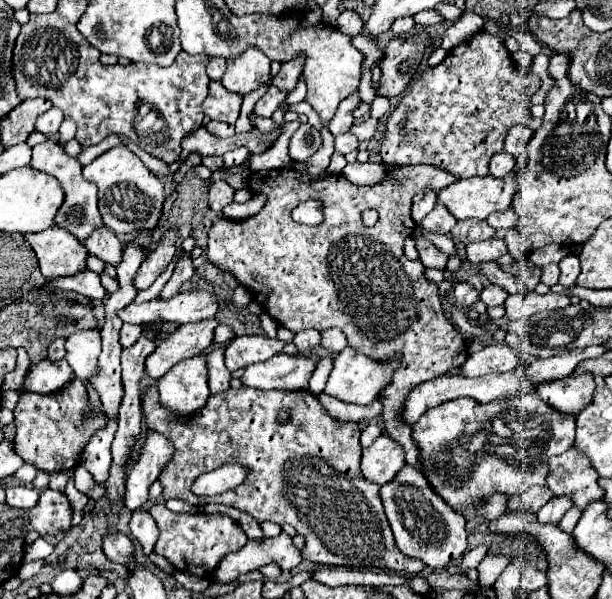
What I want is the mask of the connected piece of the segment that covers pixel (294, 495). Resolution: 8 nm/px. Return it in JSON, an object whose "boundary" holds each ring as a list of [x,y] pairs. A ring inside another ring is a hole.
{"boundary":[[[150,388],[142,402],[144,414],[146,414],[146,426],[150,430],[156,430],[164,434],[176,448],[172,462],[164,468],[164,474],[160,474],[160,482],[164,486],[164,498],[180,498],[194,506],[204,506],[208,502],[224,504],[238,508],[242,512],[248,512],[254,520],[264,522],[278,522],[278,524],[290,524],[306,538],[304,546],[304,560],[326,564],[326,566],[350,566],[350,568],[380,568],[380,570],[394,570],[400,574],[420,574],[426,566],[420,560],[412,560],[404,554],[400,554],[394,534],[388,526],[382,498],[380,498],[380,486],[368,482],[360,472],[360,426],[356,422],[340,422],[328,416],[328,412],[322,408],[320,400],[308,392],[288,392],[288,390],[254,390],[254,388],[228,388],[226,392],[212,394],[206,402],[206,406],[194,414],[192,420],[186,424],[178,422],[174,414],[168,414],[158,404],[158,390]],[[282,408],[290,408],[292,416],[286,424],[276,422],[276,414]],[[224,462],[244,462],[244,466],[252,468],[244,484],[240,484],[236,490],[226,492],[219,496],[198,497],[192,494],[190,486],[194,480],[218,468]]]}

